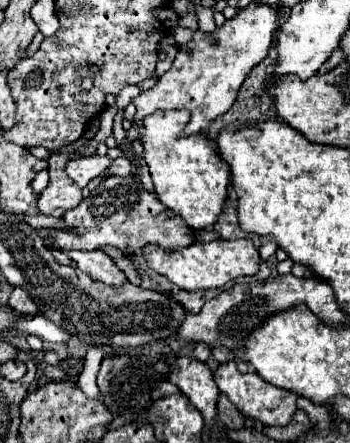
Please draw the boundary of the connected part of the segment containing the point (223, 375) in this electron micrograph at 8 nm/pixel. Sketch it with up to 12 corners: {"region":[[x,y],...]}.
{"region":[[224,362],[218,388],[262,424],[286,426],[298,394]]}

